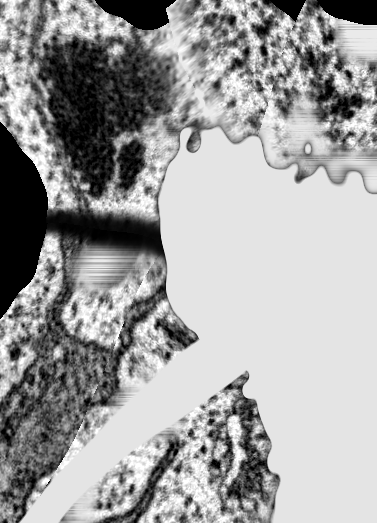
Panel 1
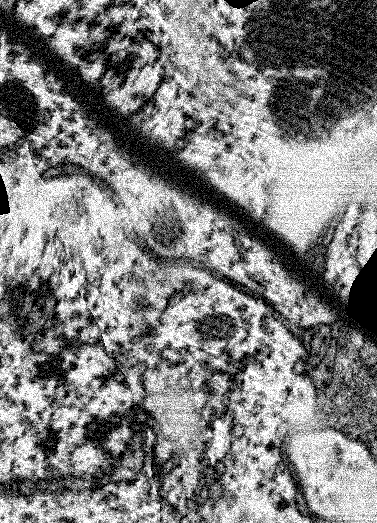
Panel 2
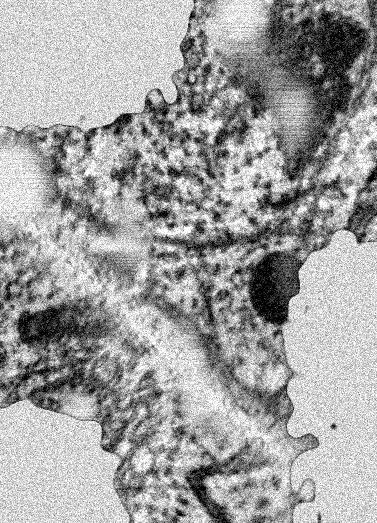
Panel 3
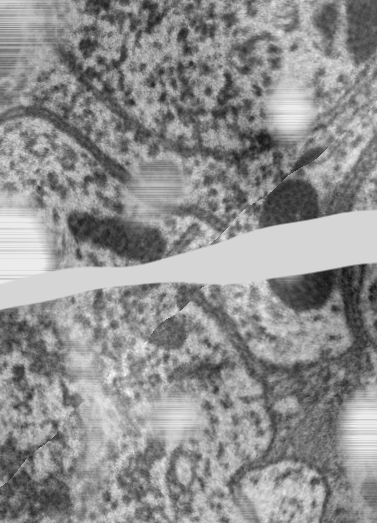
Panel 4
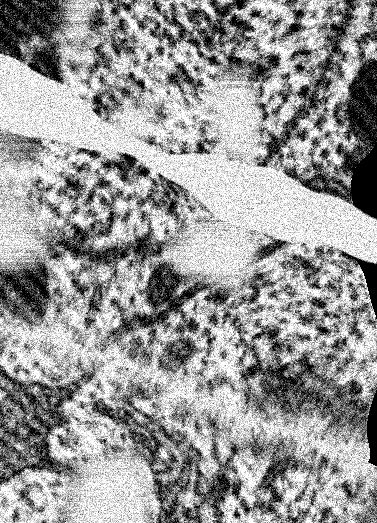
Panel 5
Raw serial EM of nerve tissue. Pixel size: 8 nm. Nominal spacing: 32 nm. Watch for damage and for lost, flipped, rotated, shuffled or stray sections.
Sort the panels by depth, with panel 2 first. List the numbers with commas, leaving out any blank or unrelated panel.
2, 5, 1, 4, 3

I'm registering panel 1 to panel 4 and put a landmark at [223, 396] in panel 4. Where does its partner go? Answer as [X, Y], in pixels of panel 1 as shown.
[165, 350]

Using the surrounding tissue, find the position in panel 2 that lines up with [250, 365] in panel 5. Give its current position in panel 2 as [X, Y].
[51, 290]

